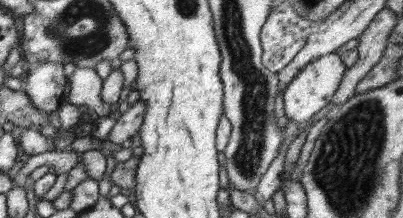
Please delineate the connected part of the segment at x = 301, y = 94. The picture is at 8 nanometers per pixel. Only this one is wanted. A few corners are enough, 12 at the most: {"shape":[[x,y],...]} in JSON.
{"shape":[[337,52],[304,66],[283,91],[300,126],[331,103],[345,69]]}

